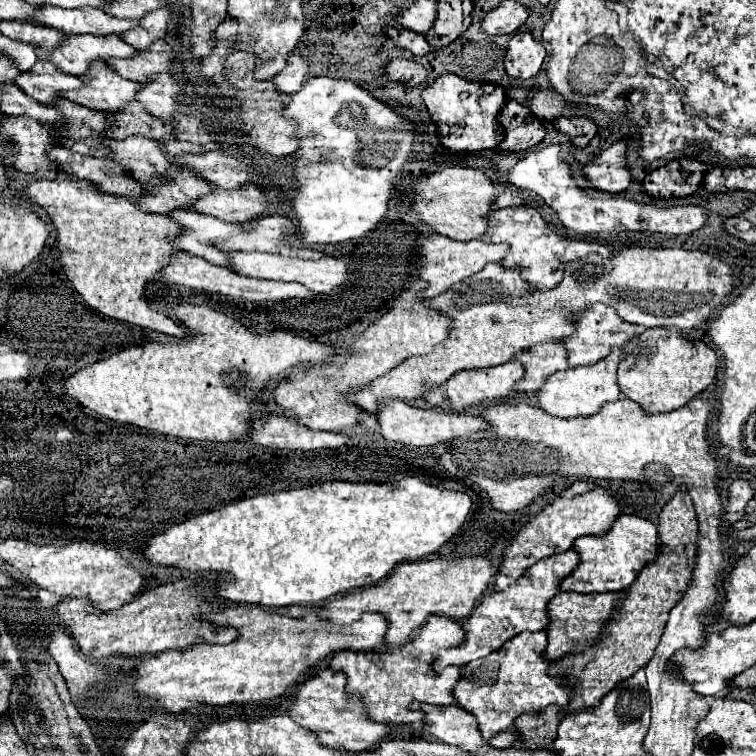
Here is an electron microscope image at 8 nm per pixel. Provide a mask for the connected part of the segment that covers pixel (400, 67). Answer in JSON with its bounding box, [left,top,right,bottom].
[385,58,429,88]

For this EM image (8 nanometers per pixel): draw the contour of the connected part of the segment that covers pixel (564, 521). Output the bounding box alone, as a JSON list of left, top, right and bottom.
[495,482,621,590]

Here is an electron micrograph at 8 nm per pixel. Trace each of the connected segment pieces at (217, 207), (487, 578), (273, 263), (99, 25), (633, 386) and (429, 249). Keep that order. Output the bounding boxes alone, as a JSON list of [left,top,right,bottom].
[[193,186,265,222],[319,556,495,646],[231,252,349,292],[33,6,137,36],[619,328,717,412],[419,234,509,298]]

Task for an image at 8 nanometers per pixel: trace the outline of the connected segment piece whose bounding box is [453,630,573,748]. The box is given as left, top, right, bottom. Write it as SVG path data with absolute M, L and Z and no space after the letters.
M547 630L521 632L501 646L499 652L489 654L477 662L469 662L461 680L453 688L455 704L477 716L479 730L483 738L495 748L517 746L521 734L515 728L515 720L527 712L541 712L555 704L561 710L567 708L571 700L573 686L563 674L549 674L551 666L559 660L549 660L543 652L547 646Z

